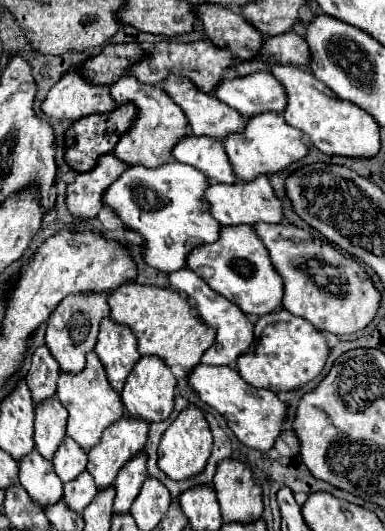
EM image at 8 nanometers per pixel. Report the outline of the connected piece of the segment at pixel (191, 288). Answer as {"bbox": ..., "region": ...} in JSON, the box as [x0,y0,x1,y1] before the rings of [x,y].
{"bbox":[169,268,253,366],"region":[[[183,268],[179,272],[171,272],[169,274],[169,282],[175,290],[187,294],[199,310],[199,316],[203,318],[205,324],[215,326],[217,330],[217,338],[215,344],[203,354],[201,362],[209,364],[209,366],[231,366],[237,362],[239,356],[243,356],[243,352],[249,352],[251,344],[253,344],[253,322],[247,318],[247,314],[243,314],[243,310],[239,306],[235,306],[233,302],[229,302],[227,298],[223,298],[221,294],[213,292],[207,282],[203,278],[199,278],[195,272],[191,272],[189,268]]]}

